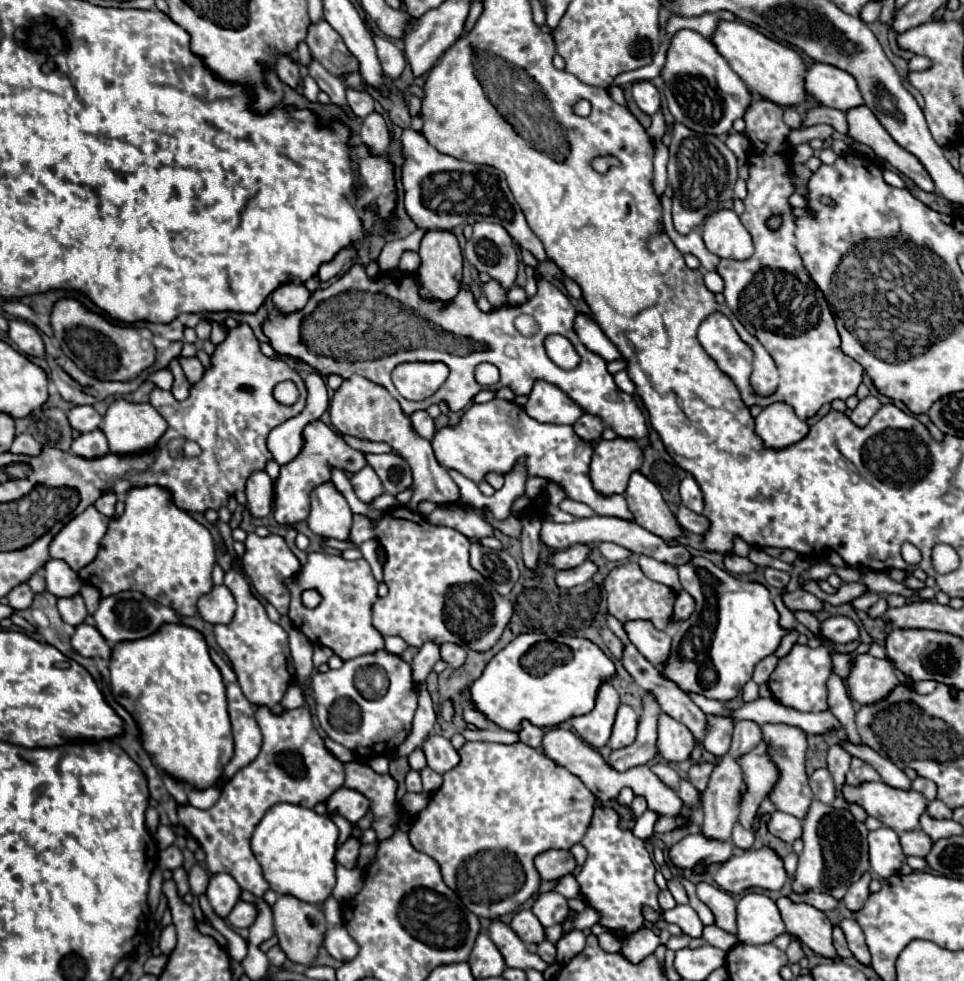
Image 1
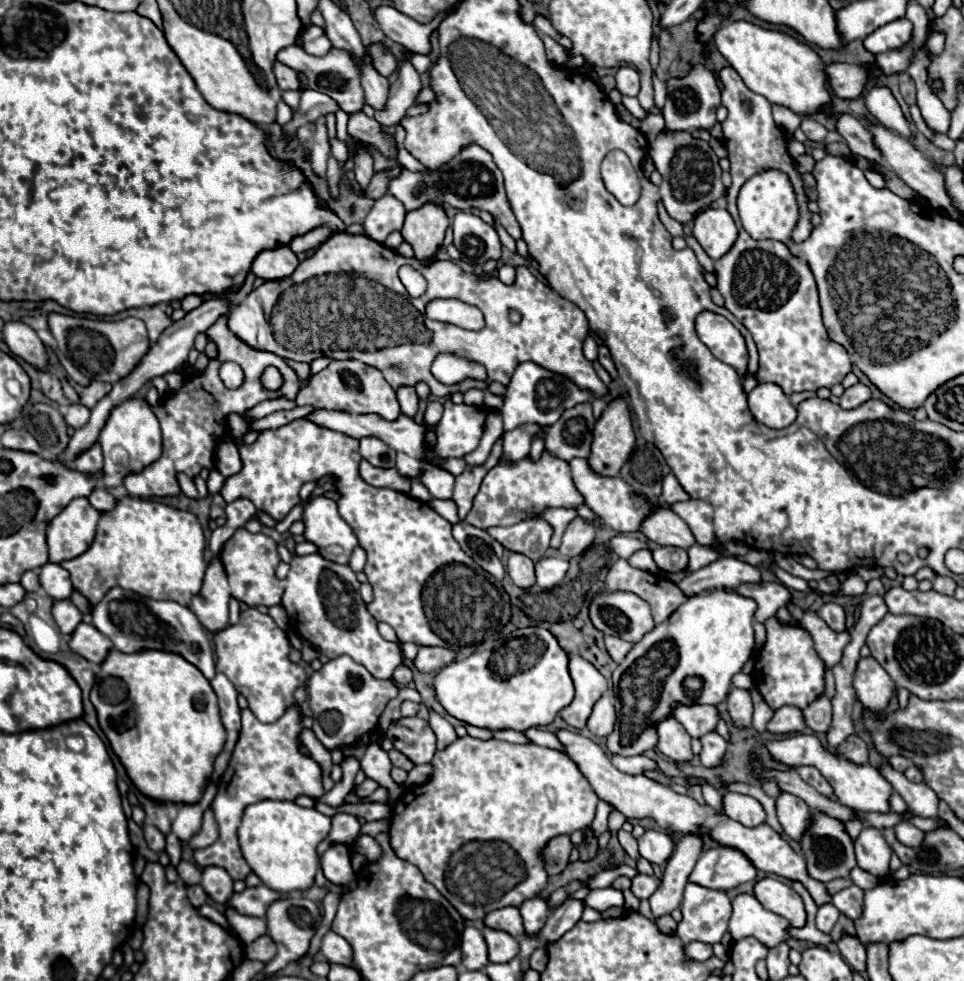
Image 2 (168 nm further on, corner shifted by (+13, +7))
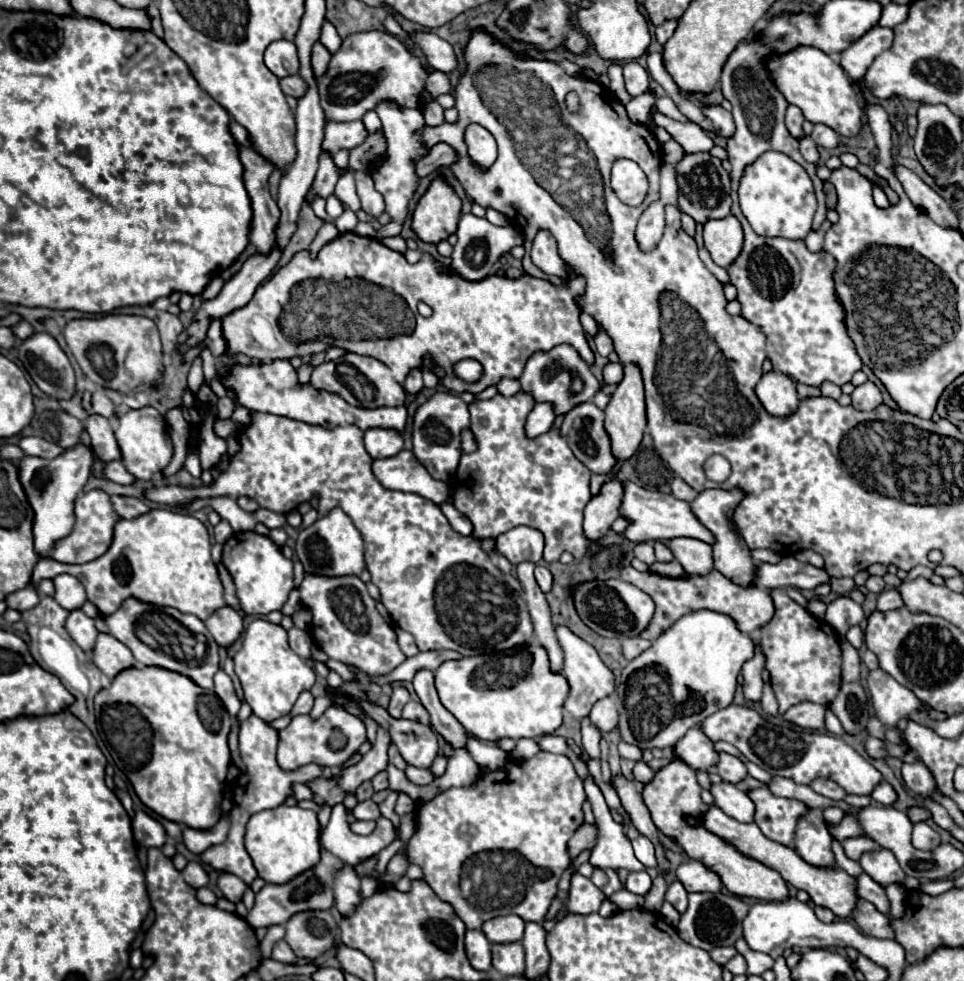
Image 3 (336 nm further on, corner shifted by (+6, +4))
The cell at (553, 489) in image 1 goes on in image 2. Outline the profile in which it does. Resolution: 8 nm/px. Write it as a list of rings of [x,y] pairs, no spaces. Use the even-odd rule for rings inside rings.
[[[590,402],[566,410],[556,424],[546,428],[546,450],[562,460],[588,458],[594,422]]]

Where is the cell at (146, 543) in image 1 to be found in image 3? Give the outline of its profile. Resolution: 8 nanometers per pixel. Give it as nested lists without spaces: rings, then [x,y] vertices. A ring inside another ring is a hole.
[[[153,509],[135,521],[121,519],[115,525],[115,537],[109,551],[95,561],[83,565],[63,565],[49,557],[39,559],[33,567],[31,585],[37,587],[43,579],[53,579],[61,573],[69,573],[83,583],[87,599],[101,611],[103,617],[115,613],[129,597],[157,607],[175,607],[181,613],[199,617],[201,621],[227,605],[223,585],[215,563],[211,561],[207,527],[187,513],[167,509]]]

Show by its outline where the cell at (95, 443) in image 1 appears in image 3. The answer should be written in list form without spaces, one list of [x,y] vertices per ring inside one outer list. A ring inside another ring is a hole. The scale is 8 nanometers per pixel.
[[[109,461],[105,467],[105,477],[119,483],[119,485],[133,485],[137,479],[125,469],[121,461]]]

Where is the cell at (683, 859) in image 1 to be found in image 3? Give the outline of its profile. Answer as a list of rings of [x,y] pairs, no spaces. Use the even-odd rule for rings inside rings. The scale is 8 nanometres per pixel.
[[[637,837],[631,841],[635,857],[645,865],[645,867],[655,867],[655,849],[651,845],[651,841],[647,841],[647,837]]]

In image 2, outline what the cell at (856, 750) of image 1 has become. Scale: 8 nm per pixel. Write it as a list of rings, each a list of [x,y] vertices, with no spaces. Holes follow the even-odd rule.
[[[882,760],[878,770],[892,784],[894,792],[898,792],[904,798],[910,812],[914,812],[916,816],[922,816],[922,818],[938,816],[938,796],[932,788],[928,788],[924,782],[920,782],[920,784],[910,782],[902,772],[894,770],[888,760]]]

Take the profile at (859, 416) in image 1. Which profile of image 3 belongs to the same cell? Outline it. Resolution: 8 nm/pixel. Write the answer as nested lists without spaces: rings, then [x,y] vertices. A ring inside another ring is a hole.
[[[871,381],[855,387],[855,391],[851,393],[851,397],[853,397],[853,403],[851,403],[851,405],[853,405],[855,409],[859,409],[859,411],[877,409],[877,407],[883,403],[881,391],[879,391],[877,385],[871,383]]]

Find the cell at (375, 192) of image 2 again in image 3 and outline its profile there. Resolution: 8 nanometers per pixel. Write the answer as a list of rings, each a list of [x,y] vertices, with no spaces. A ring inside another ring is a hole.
[[[437,143],[437,145],[431,147],[431,151],[425,157],[421,157],[417,161],[417,175],[425,177],[425,175],[437,171],[439,167],[453,165],[455,161],[459,161],[457,151],[451,145],[447,145],[447,143]]]

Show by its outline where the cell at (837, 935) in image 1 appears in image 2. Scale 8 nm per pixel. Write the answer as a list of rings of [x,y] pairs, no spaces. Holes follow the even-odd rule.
[[[834,904],[820,906],[818,914],[816,914],[816,928],[820,932],[824,932],[824,934],[830,934],[832,928],[834,928],[834,924],[836,924],[836,920],[838,920],[838,916],[840,916],[840,912],[836,910]]]

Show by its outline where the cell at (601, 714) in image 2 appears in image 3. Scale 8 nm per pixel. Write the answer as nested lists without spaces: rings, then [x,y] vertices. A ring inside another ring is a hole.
[[[603,697],[599,699],[593,709],[591,709],[591,721],[599,727],[601,733],[611,731],[613,727],[617,727],[617,707],[613,703],[611,697]]]

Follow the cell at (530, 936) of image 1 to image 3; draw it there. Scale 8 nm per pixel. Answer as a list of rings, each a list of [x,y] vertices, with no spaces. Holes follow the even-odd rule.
[[[515,915],[495,917],[495,919],[485,921],[481,931],[485,933],[485,937],[491,943],[515,943],[515,941],[523,939],[525,921],[521,917],[515,917]]]

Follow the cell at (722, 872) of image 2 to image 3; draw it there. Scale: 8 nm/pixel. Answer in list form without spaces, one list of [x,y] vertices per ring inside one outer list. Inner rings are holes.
[[[685,861],[677,869],[677,879],[685,887],[687,893],[691,893],[691,891],[711,891],[711,893],[717,893],[723,887],[719,875],[711,873],[709,869],[705,869],[705,865],[699,863],[699,861]]]

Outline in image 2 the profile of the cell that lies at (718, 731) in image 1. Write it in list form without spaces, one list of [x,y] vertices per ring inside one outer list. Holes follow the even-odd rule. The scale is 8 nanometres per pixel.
[[[708,732],[700,738],[702,742],[702,752],[700,752],[700,762],[704,766],[718,766],[724,760],[726,754],[726,740],[716,732]]]

